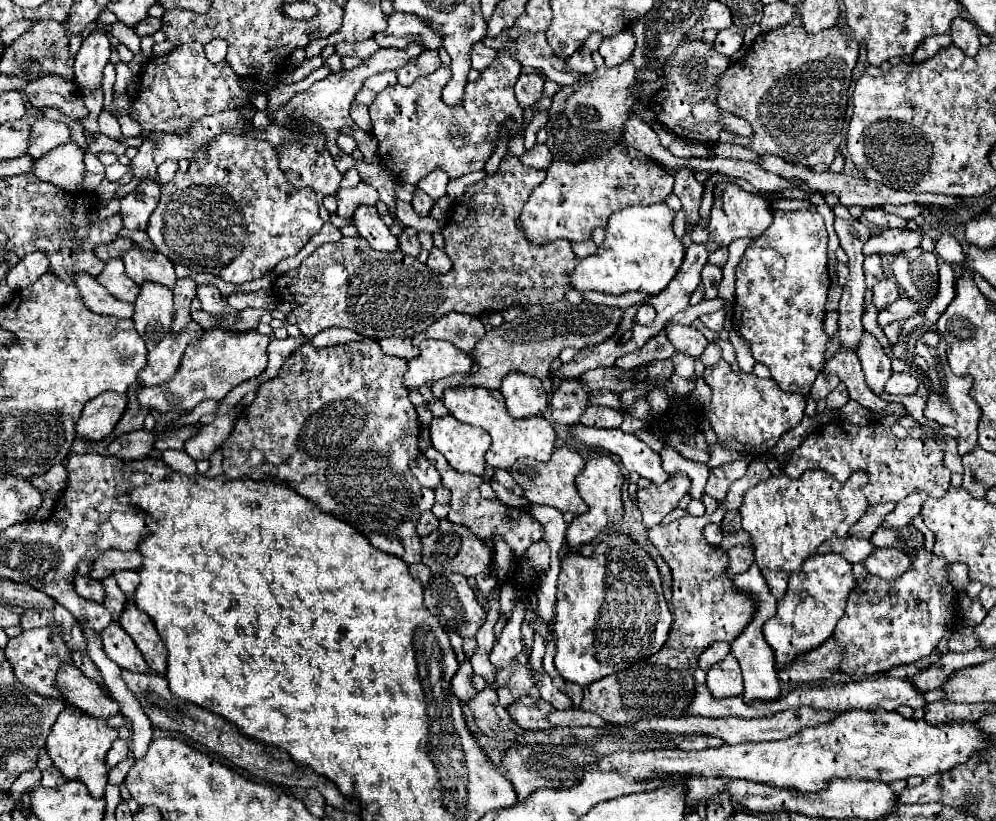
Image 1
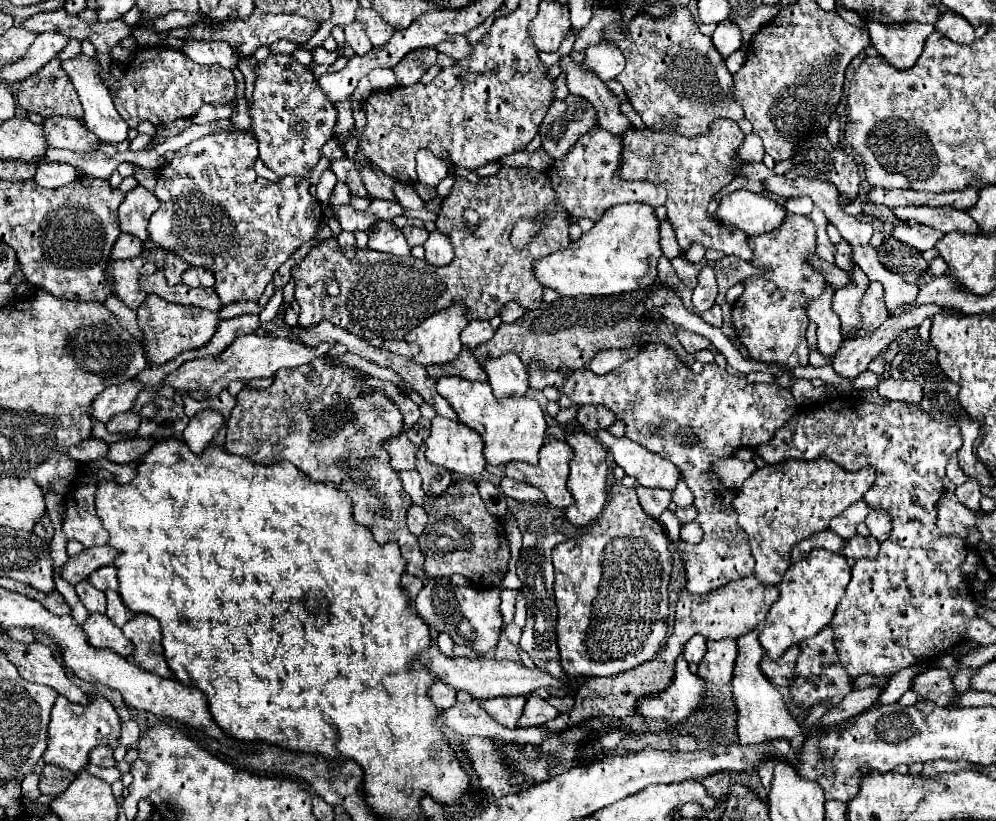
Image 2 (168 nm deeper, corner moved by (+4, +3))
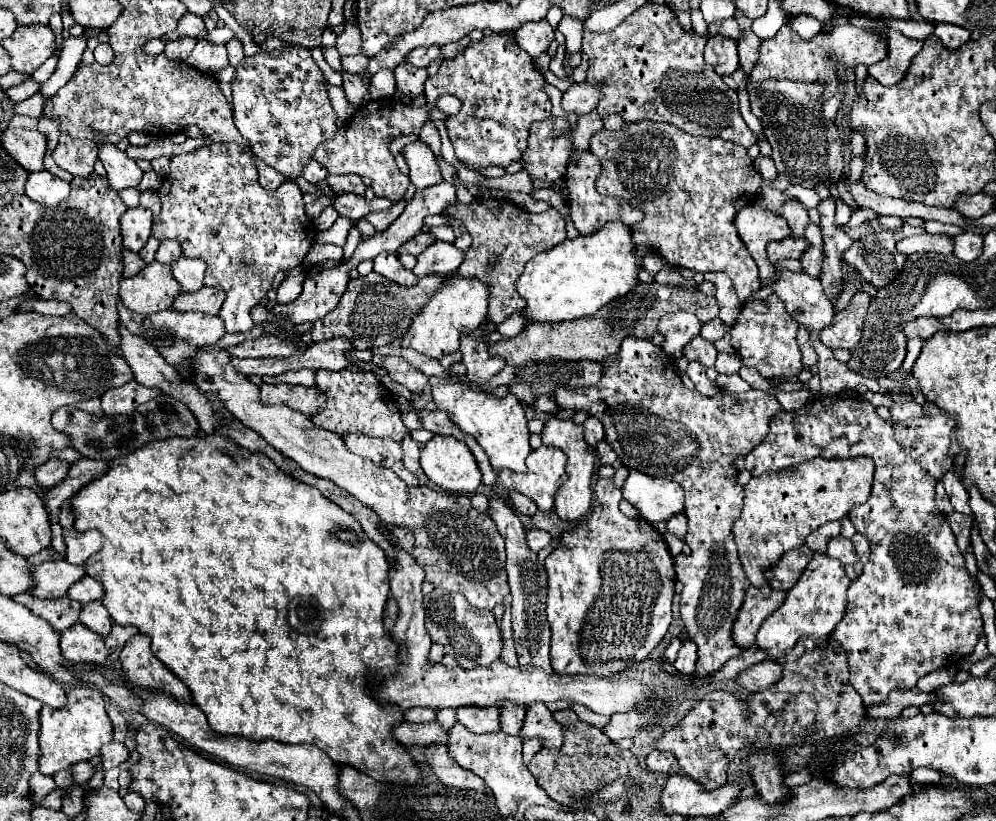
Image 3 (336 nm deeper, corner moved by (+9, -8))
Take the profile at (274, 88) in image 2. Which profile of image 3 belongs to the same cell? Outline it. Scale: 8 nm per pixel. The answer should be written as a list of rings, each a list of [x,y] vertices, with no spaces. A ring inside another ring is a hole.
[[[299,45],[245,57],[237,65],[237,75],[231,83],[235,127],[249,141],[257,159],[291,181],[301,177],[315,147],[337,131],[335,111],[323,83],[325,77],[311,59],[309,49]]]

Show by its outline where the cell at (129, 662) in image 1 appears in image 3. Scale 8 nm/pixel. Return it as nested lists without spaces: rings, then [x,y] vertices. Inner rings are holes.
[[[83,623],[61,633],[61,653],[73,663],[105,663],[111,655],[103,643],[103,637],[95,635]]]

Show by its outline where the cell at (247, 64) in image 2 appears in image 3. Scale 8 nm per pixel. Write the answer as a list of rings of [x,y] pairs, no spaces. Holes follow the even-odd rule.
[[[232,38],[227,44],[229,64],[234,68],[244,59],[245,54],[242,43],[237,38]]]

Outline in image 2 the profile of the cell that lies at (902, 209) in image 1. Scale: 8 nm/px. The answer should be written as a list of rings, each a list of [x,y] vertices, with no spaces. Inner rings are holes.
[[[908,206],[908,208],[894,208],[892,212],[896,214],[898,220],[916,220],[916,222],[932,226],[944,234],[950,234],[950,232],[980,234],[978,224],[964,210],[956,210],[956,208],[948,208],[948,206],[940,206],[940,208]]]

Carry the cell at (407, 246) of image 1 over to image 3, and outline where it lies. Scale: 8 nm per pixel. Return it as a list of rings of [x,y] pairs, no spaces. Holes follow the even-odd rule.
[[[419,233],[419,235],[415,235],[415,239],[409,239],[407,243],[403,243],[403,247],[399,247],[399,253],[419,255],[419,253],[423,253],[431,243],[435,243],[435,237],[433,237],[431,233]]]

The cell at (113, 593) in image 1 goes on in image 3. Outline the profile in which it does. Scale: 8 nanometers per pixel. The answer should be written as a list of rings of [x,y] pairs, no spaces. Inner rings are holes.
[[[113,625],[111,633],[105,637],[105,645],[111,651],[121,651],[121,647],[125,645],[127,639],[131,639],[137,633],[135,627],[123,627],[123,625]]]

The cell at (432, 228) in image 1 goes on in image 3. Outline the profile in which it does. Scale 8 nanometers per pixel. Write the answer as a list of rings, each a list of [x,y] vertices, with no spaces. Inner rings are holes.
[[[327,175],[327,183],[331,185],[331,189],[335,193],[353,193],[356,195],[364,195],[367,189],[359,175]]]

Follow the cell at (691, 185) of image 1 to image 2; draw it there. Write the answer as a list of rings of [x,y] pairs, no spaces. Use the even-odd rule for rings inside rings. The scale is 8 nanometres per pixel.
[[[716,120],[702,136],[682,136],[678,132],[658,132],[652,128],[634,128],[630,126],[622,134],[622,164],[616,172],[622,180],[648,180],[660,184],[668,190],[666,210],[668,222],[674,228],[678,246],[682,252],[688,252],[692,244],[702,244],[704,248],[722,250],[724,254],[734,254],[742,260],[752,260],[752,250],[748,246],[748,236],[734,226],[734,230],[724,230],[724,224],[718,224],[714,216],[708,216],[708,204],[716,192],[736,178],[736,172],[742,168],[744,160],[738,158],[738,148],[744,142],[744,134],[734,120]]]

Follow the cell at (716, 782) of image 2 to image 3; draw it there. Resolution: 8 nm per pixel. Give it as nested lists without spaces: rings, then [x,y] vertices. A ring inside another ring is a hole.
[[[805,637],[803,643],[785,651],[777,661],[783,665],[783,679],[779,683],[747,699],[727,691],[707,693],[655,747],[671,751],[683,771],[707,791],[727,783],[725,769],[729,757],[735,757],[745,747],[759,747],[763,751],[787,745],[813,745],[825,737],[841,735],[865,719],[863,701],[849,683],[845,651],[833,637],[817,641]]]

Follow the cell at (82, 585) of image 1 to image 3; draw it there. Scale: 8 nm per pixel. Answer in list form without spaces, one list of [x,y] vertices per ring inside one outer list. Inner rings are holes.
[[[101,601],[85,603],[81,607],[79,621],[83,625],[87,625],[91,631],[95,631],[97,635],[101,635],[101,637],[105,637],[111,631],[111,615],[107,613],[107,609],[103,607]]]

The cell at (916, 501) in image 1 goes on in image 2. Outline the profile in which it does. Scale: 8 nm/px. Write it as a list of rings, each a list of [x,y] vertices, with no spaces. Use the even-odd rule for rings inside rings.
[[[870,510],[864,522],[866,522],[868,530],[870,530],[870,536],[874,536],[878,542],[884,542],[890,536],[890,520],[888,520],[886,512]]]

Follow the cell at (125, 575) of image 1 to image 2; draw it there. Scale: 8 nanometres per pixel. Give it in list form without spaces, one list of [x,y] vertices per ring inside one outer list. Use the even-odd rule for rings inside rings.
[[[104,566],[104,568],[98,568],[96,572],[92,572],[88,578],[86,578],[92,586],[96,586],[98,590],[116,590],[118,588],[118,578],[116,578],[116,568],[114,566]]]

